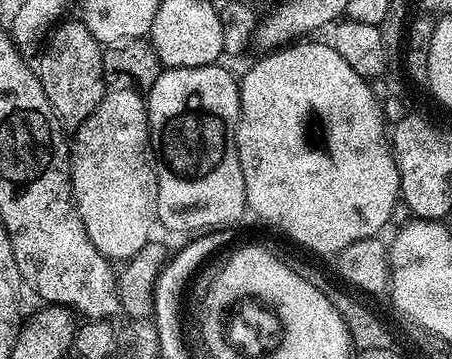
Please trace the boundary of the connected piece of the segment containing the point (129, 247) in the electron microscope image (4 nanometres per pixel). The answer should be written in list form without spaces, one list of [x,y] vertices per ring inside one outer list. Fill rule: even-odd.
[[[107,91],[100,106],[73,133],[68,159],[74,204],[84,222],[84,230],[88,230],[88,238],[92,238],[92,246],[111,262],[131,260],[144,245],[151,243],[150,231],[158,224],[158,169],[150,147],[150,123],[143,93]]]

